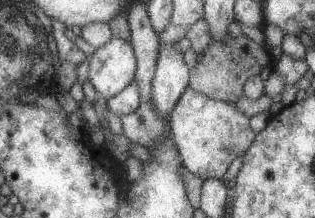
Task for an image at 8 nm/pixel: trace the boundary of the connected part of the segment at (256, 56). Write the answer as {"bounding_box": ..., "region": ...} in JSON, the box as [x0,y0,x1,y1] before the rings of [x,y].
{"bounding_box":[188,33,271,104],"region":[[[227,33],[223,39],[223,41],[211,39],[202,54],[196,55],[195,66],[189,69],[188,87],[213,100],[233,104],[239,96],[243,95],[244,82],[249,79],[249,76],[259,75],[259,72],[269,64],[271,55],[266,46],[256,44],[245,35],[237,38]]]}

